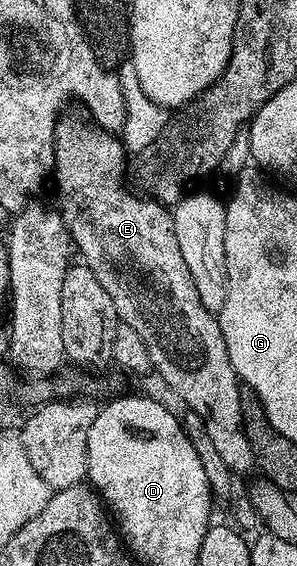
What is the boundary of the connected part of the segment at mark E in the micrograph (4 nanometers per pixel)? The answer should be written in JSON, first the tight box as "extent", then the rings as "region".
{"extent":[51,117,255,473],"region":[[[61,117],[57,120],[55,137],[53,138],[53,170],[51,172],[51,179],[52,182],[57,182],[57,203],[61,206],[59,216],[65,223],[65,229],[69,233],[70,240],[75,244],[76,250],[77,247],[81,250],[81,255],[85,258],[82,259],[84,266],[89,267],[91,273],[95,273],[95,277],[99,277],[99,285],[103,285],[103,289],[107,289],[107,297],[111,297],[111,301],[115,305],[118,320],[127,324],[131,329],[135,329],[135,333],[139,333],[139,338],[143,341],[143,345],[147,345],[147,354],[151,357],[151,365],[155,375],[158,375],[186,403],[184,406],[188,410],[199,413],[199,417],[203,417],[203,425],[207,429],[207,437],[211,437],[212,443],[215,444],[215,450],[219,452],[219,457],[223,457],[223,465],[227,465],[230,471],[234,473],[254,470],[255,452],[252,445],[249,444],[249,438],[245,432],[245,412],[243,410],[243,402],[241,403],[243,387],[238,380],[237,374],[231,369],[218,316],[214,312],[207,310],[199,301],[199,293],[195,293],[195,281],[191,281],[191,273],[187,269],[187,261],[183,261],[183,253],[179,253],[179,241],[175,241],[175,229],[173,228],[173,217],[170,208],[166,204],[157,202],[152,197],[142,197],[140,194],[137,194],[138,196],[132,195],[125,188],[125,175],[127,179],[125,156],[127,156],[127,150],[125,144],[121,142],[116,134],[107,132],[96,125],[84,127],[77,119],[65,118]]]}

